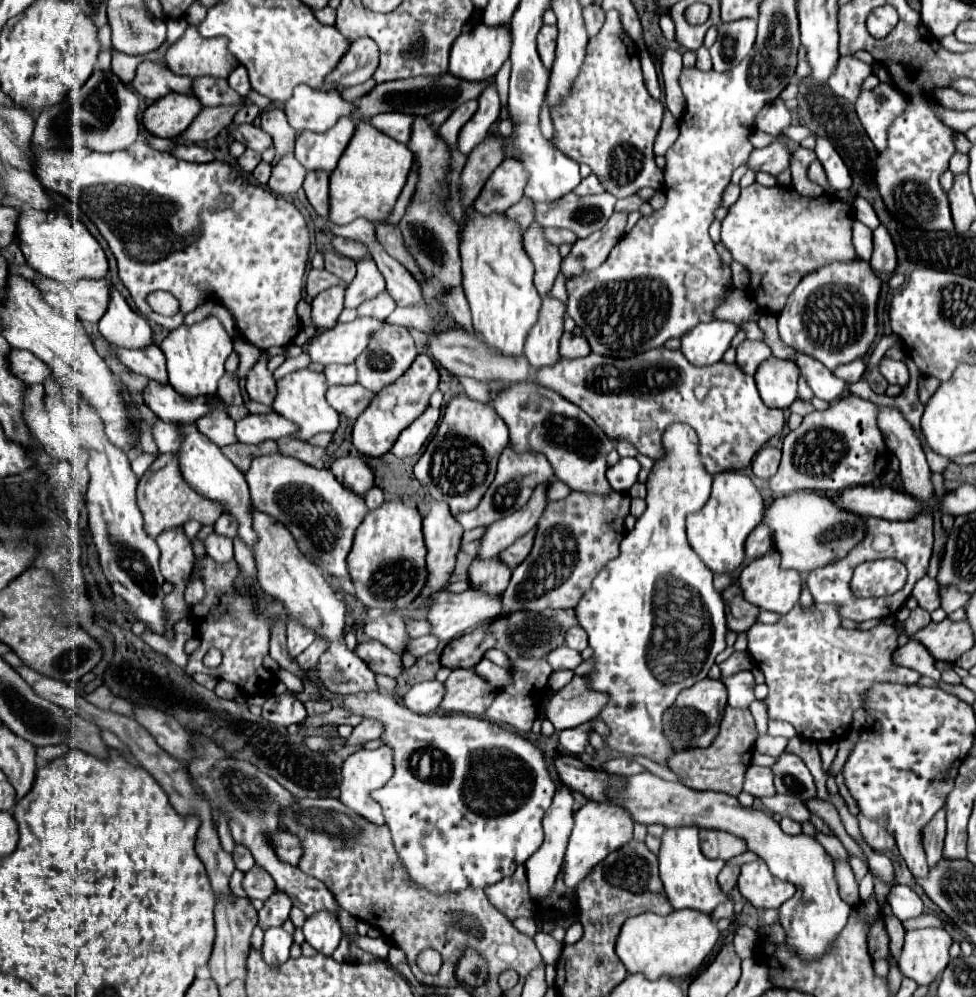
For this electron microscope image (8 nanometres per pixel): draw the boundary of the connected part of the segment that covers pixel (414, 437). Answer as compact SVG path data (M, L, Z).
M427 407L425 413L415 419L401 435L399 439L395 441L391 453L399 459L403 457L411 457L411 455L417 455L419 449L423 447L423 443L429 439L429 435L433 433L437 421L439 421L439 409L433 409L433 407Z

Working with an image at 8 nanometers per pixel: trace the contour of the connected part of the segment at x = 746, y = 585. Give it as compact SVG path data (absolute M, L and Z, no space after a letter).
M769 551L761 559L751 561L741 571L739 585L745 591L745 599L749 599L749 603L753 603L753 605L757 605L761 609L785 615L787 611L791 611L799 603L799 595L801 595L801 589L803 589L803 577L797 571L781 569L779 563L781 563L781 555L777 551Z

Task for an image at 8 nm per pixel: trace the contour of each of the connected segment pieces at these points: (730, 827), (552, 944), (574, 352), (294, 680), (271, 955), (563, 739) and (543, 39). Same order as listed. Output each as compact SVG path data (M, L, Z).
M645 771L627 777L625 787L609 789L607 797L611 803L621 805L635 823L661 823L665 827L681 827L695 823L701 829L721 829L743 837L749 851L757 853L769 867L769 871L797 887L797 895L779 907L779 923L787 933L787 943L805 959L819 959L829 943L845 927L851 907L839 897L839 885L835 879L835 863L829 853L811 835L787 835L771 815L755 809L745 809L741 803L725 793L695 791L683 783L663 781L657 775Z
M541 931L535 933L533 941L535 941L535 945L537 945L537 949L539 949L545 963L555 963L559 959L561 949L563 949L561 941L557 941L549 933L541 933Z
M563 333L561 341L559 341L559 353L565 359L579 359L591 353L589 343L585 337L577 337L573 333Z
M280 669L278 674L280 680L286 685L287 689L296 693L302 692L303 684L297 676L284 669Z
M271 927L265 931L265 941L261 947L263 959L269 965L285 963L289 959L289 949L293 945L291 935L283 927Z
M589 723L581 725L581 727L573 727L573 729L565 729L559 733L559 743L565 751L569 751L571 755L579 755L583 753L585 745L587 745L587 731L591 729Z
M543 25L537 35L537 51L545 65L545 69L551 69L555 59L555 43L557 43L557 27L555 25Z

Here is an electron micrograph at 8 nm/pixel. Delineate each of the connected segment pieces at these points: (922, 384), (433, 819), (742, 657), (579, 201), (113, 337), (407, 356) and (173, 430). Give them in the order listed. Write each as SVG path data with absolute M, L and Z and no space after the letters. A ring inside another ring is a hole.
M923 379L919 381L919 399L921 403L927 403L927 399L935 393L935 389L939 387L939 383L933 383L933 379Z
M381 691L343 695L341 705L351 715L383 723L381 741L393 749L395 773L387 785L373 791L371 797L381 805L395 851L417 887L433 895L485 889L513 875L517 867L515 857L521 857L523 865L541 847L541 819L555 795L555 783L541 751L531 741L479 717L413 715L407 707L397 703L393 695Z
M735 651L727 661L723 661L723 663L719 665L719 669L721 669L723 677L725 677L725 675L739 673L739 671L751 670L755 667L755 664L753 657L749 655L749 651L743 651L742 653Z
M567 193L553 203L535 203L535 221L541 227L559 227L573 231L579 239L599 231L613 215L613 195L599 193L589 197L577 197Z
M111 287L109 293L109 305L99 321L99 331L101 335L111 343L111 345L121 345L121 347L147 347L153 343L153 333L147 323L147 319L127 305L123 295Z
M383 323L383 327L377 333L373 333L371 343L367 345L367 349L355 359L357 383L363 385L365 389L373 391L373 393L379 393L385 385L399 379L411 367L415 357L417 357L417 347L415 347L413 337L409 335L407 327L397 327L397 325Z
M157 421L151 429L151 435L159 447L159 453L175 453L181 445L181 439L177 439L177 425L169 425L165 421Z

